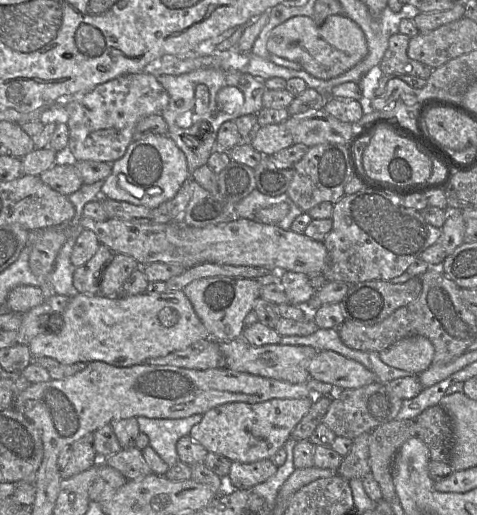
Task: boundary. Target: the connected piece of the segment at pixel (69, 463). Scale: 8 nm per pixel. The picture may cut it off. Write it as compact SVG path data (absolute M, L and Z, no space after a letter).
M88 434L75 441L59 456L61 479L79 474L99 462L100 458L93 447L93 436Z

